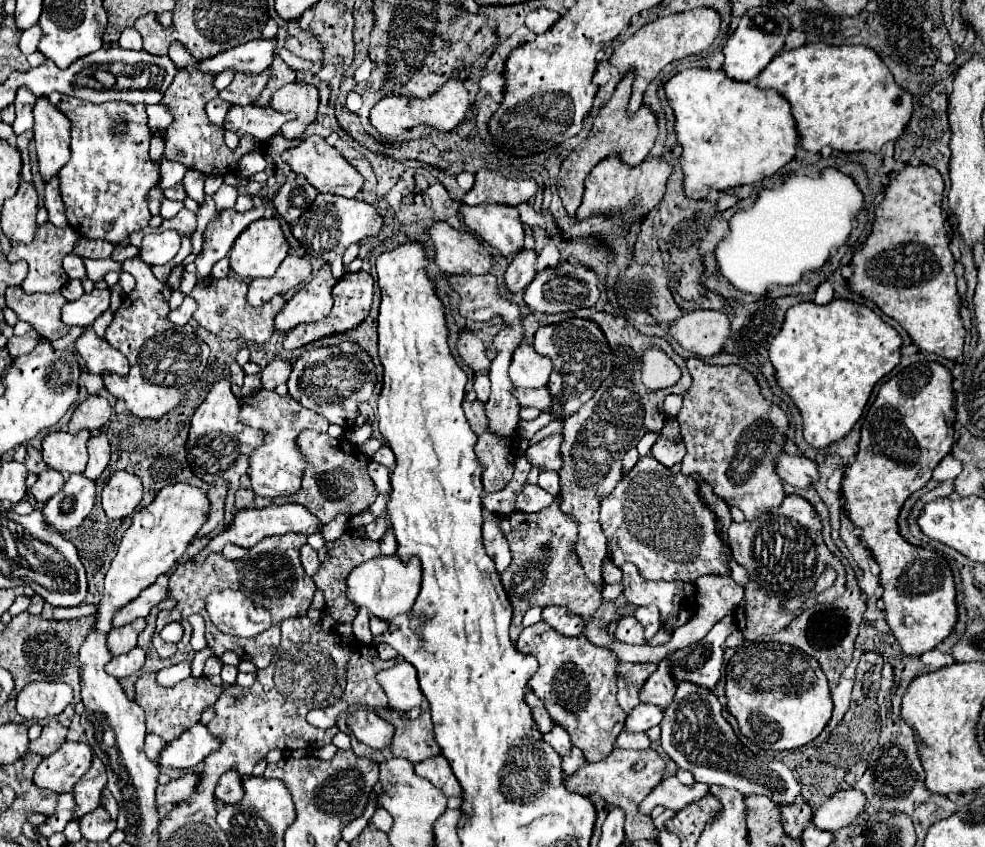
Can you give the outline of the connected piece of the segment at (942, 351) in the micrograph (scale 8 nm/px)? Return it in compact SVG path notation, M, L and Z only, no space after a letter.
M907 166L887 184L887 192L883 202L877 206L875 226L869 234L867 242L859 252L853 254L853 276L847 280L851 290L873 300L883 314L895 318L925 352L935 352L943 358L957 360L963 356L967 330L961 318L961 294L957 290L957 276L953 272L955 258L951 254L951 238L945 232L945 212L941 208L943 202L943 178L933 166Z

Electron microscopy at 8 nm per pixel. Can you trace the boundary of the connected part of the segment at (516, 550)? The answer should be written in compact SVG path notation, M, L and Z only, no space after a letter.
M555 498L549 508L543 508L537 514L525 514L525 512L513 512L509 522L513 528L513 534L507 534L509 548L513 546L513 562L509 568L501 574L501 582L505 590L509 592L509 600L513 604L513 620L511 620L511 640L517 642L523 624L523 614L533 606L565 606L573 614L589 620L593 614L601 608L603 596L601 586L595 586L587 576L573 554L573 544L577 542L577 520L573 520L571 514L565 514L561 510L561 500Z

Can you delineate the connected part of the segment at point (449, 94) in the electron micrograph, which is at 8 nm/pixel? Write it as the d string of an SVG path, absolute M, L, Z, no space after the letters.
M457 68L451 74L451 78L435 94L431 94L431 96L423 98L423 100L407 98L407 96L397 96L397 94L381 98L371 108L369 120L379 130L381 136L391 136L391 138L397 136L397 134L401 134L407 128L413 128L413 126L421 124L421 122L435 126L437 130L453 130L457 124L463 122L463 118L465 118L465 114L469 112L471 106L473 104L469 100L469 90L465 88L465 78L461 78L461 70Z

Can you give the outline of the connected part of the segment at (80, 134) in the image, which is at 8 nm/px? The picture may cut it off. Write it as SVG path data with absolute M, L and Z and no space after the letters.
M63 96L57 108L71 120L71 160L59 172L69 224L91 240L101 238L113 246L127 246L129 236L147 226L151 218L147 192L161 180L159 164L149 158L153 132L147 126L145 104L89 104Z

